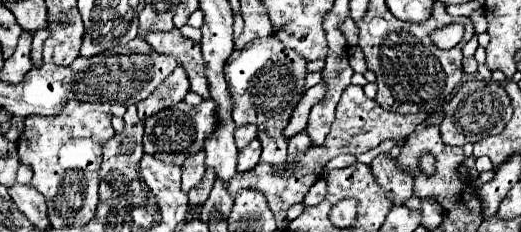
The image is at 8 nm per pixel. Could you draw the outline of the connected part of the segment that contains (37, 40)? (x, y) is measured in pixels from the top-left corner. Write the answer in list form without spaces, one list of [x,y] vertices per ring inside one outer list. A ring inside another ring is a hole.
[[[43,29],[41,32],[36,32],[33,37],[30,57],[33,67],[41,67],[42,61],[42,48],[44,41],[49,37],[50,29]]]

